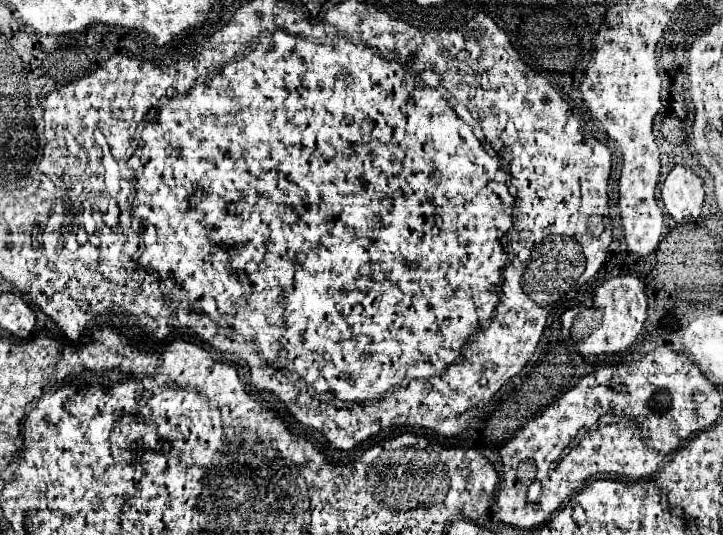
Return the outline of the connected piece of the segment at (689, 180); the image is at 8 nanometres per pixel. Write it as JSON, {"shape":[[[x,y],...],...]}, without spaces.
{"shape":[[[674,166],[662,184],[662,202],[676,222],[700,218],[704,202],[702,180],[684,166]]]}

